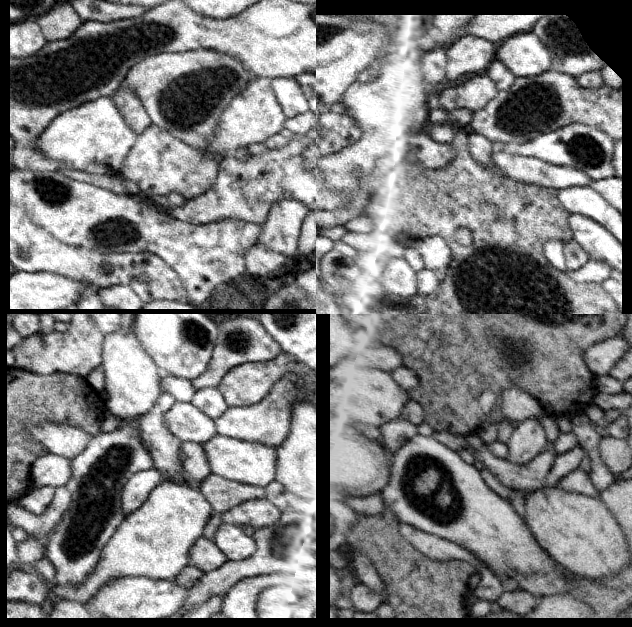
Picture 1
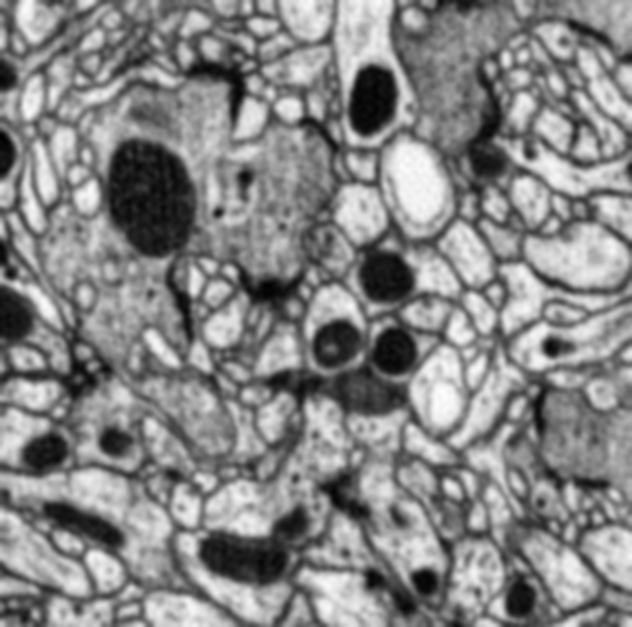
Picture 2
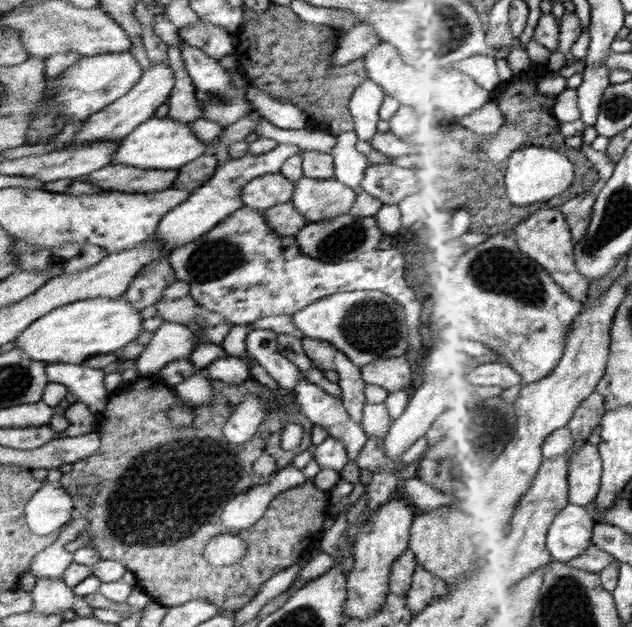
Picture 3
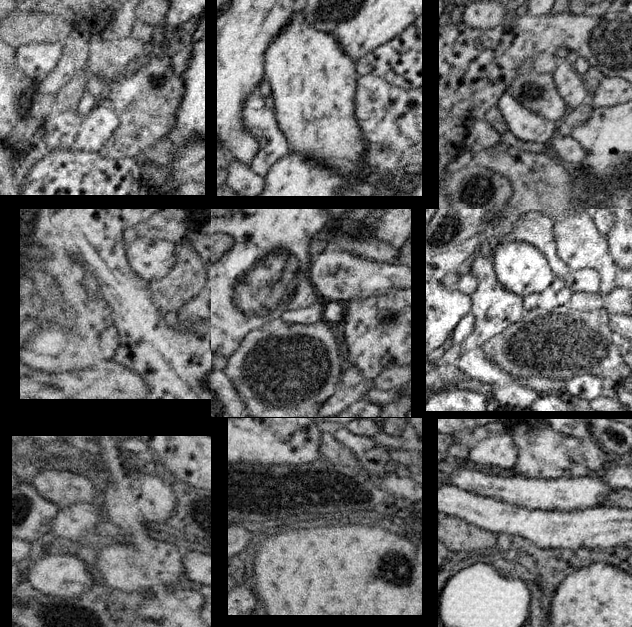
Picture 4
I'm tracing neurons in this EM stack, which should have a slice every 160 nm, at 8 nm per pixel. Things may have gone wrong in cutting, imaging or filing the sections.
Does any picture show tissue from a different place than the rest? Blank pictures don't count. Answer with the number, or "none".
4

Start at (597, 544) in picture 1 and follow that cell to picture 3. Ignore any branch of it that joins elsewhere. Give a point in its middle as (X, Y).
(73, 334)

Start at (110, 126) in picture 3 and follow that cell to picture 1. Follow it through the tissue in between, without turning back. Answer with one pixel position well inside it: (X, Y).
(139, 598)

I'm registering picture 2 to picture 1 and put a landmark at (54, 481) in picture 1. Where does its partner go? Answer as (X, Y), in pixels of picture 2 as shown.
(626, 374)

